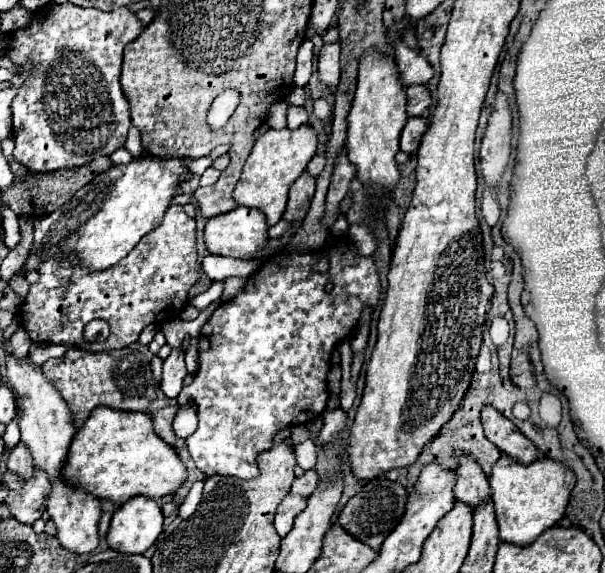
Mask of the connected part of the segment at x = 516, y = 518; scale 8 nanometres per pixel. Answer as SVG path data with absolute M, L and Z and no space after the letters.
M502 454L500 460L494 464L490 476L500 540L518 546L534 542L534 538L552 528L564 516L574 484L574 472L562 462L556 462L552 458L538 458L532 464L520 464Z

